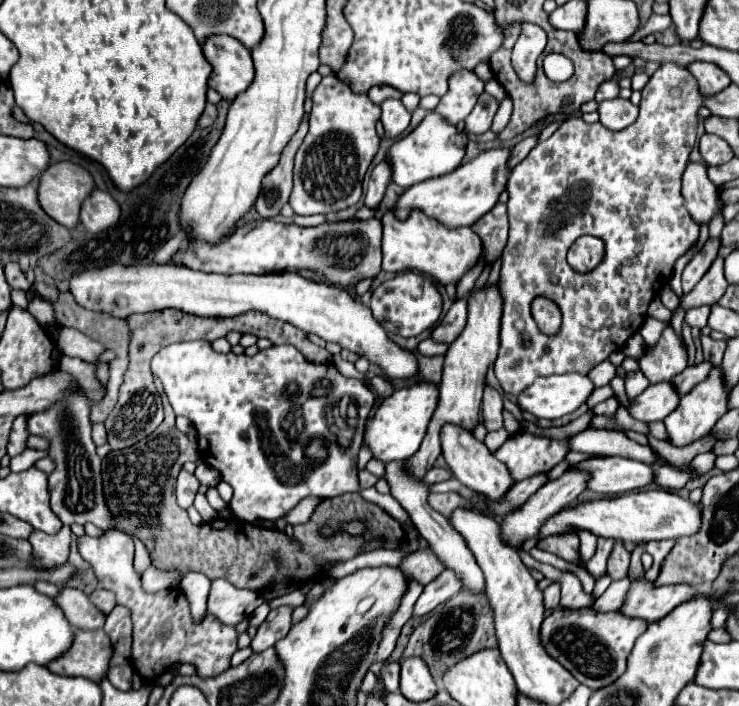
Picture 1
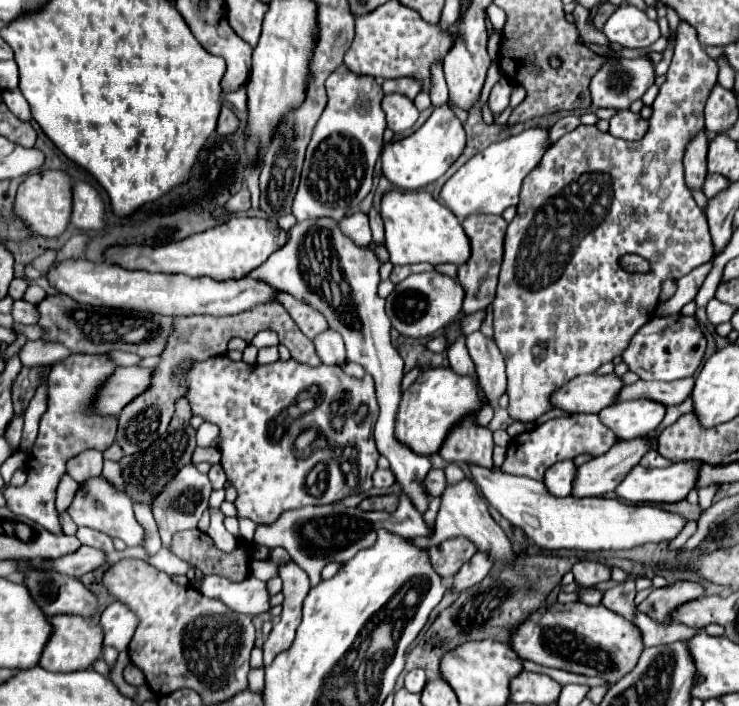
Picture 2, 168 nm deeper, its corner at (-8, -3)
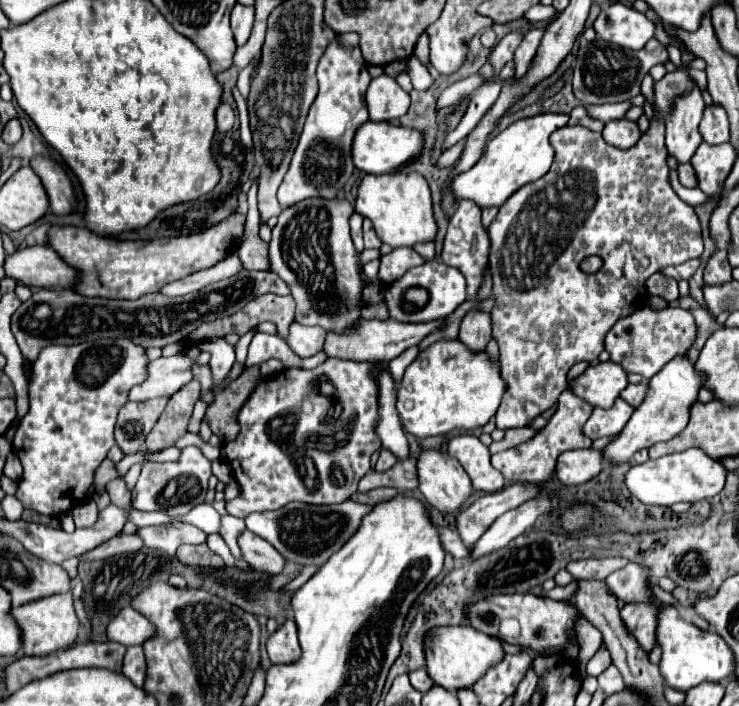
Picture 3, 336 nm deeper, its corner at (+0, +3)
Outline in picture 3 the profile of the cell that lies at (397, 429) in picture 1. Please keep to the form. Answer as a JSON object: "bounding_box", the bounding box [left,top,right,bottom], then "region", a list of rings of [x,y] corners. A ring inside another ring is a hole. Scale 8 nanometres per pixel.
{"bounding_box":[396,341,506,439],"region":[[[438,341],[438,343],[430,345],[426,351],[422,351],[414,359],[414,363],[406,369],[404,379],[400,383],[396,409],[398,409],[404,429],[408,433],[412,433],[418,439],[428,439],[428,437],[436,437],[436,435],[446,435],[456,429],[468,431],[468,429],[486,425],[490,421],[490,417],[496,413],[504,391],[506,391],[506,385],[504,385],[504,379],[500,377],[500,369],[498,369],[498,365],[490,363],[490,357],[486,351],[472,353],[460,341]]]}

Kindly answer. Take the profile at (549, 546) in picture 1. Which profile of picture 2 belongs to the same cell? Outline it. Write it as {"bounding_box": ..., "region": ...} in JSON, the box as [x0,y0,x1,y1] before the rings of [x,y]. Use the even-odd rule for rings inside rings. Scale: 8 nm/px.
{"bounding_box":[572,561,610,587],"region":[[[580,561],[572,567],[574,579],[578,585],[582,587],[590,587],[590,585],[598,585],[604,581],[610,581],[610,567],[602,565],[602,563],[594,563],[594,561]]]}

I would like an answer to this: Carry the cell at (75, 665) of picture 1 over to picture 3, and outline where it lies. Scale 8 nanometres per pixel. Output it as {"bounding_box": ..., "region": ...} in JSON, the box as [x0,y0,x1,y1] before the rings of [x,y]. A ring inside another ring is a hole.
{"bounding_box":[12,593,78,657],"region":[[[62,593],[60,597],[46,597],[44,601],[34,601],[32,605],[24,605],[20,609],[12,609],[16,623],[22,629],[22,649],[24,655],[42,657],[60,649],[70,649],[78,637],[78,617],[74,611],[72,593]]]}

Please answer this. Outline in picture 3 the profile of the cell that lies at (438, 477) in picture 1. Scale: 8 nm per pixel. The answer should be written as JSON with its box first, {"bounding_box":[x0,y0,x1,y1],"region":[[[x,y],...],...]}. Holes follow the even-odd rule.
{"bounding_box":[358,457,418,493],"region":[[[412,457],[408,461],[398,461],[392,469],[384,471],[384,473],[376,473],[370,471],[368,475],[364,475],[360,479],[358,491],[366,493],[378,487],[394,487],[398,491],[416,491],[418,489],[418,467],[416,467],[418,459]]]}

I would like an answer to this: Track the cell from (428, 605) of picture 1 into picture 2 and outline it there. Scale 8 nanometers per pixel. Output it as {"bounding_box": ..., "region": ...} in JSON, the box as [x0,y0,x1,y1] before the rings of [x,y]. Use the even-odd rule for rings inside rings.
{"bounding_box":[452,555,494,593],"region":[[[474,555],[468,563],[464,563],[464,567],[456,573],[456,577],[454,577],[454,585],[452,585],[452,591],[454,593],[460,593],[460,591],[464,591],[464,589],[468,589],[468,587],[472,587],[472,585],[476,585],[476,583],[480,583],[486,575],[488,575],[488,571],[490,571],[490,567],[492,567],[494,563],[492,563],[492,559],[488,559],[488,555]]]}

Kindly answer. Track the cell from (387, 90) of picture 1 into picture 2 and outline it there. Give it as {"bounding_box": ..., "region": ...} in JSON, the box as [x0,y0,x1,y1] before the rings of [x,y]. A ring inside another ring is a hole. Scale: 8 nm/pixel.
{"bounding_box":[382,79,420,99],"region":[[[390,79],[390,81],[384,81],[382,85],[384,93],[402,93],[406,95],[408,99],[414,99],[416,93],[420,91],[420,81],[418,79]]]}

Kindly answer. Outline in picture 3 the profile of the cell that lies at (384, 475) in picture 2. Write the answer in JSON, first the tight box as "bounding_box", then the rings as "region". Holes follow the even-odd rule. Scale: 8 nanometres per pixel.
{"bounding_box":[374,449,396,473],"region":[[[380,449],[380,459],[378,459],[378,463],[376,463],[374,471],[382,473],[382,471],[390,469],[394,463],[396,463],[396,457],[392,457],[392,453],[388,453],[386,449]]]}

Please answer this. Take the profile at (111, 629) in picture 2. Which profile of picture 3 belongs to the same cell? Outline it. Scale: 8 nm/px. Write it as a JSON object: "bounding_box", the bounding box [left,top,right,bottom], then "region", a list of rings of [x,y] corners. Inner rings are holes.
{"bounding_box":[106,607,154,647],"region":[[[124,607],[116,617],[110,619],[106,627],[106,637],[108,641],[118,641],[126,647],[130,645],[142,645],[144,639],[152,637],[154,629],[148,623],[146,617],[142,617],[136,609]]]}

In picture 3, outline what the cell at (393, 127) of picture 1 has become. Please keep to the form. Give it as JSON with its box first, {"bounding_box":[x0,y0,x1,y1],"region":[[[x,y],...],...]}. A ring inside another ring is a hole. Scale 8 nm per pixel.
{"bounding_box":[366,77,410,121],"region":[[[376,77],[372,79],[366,91],[366,103],[372,121],[388,121],[406,115],[410,107],[410,95],[402,91],[402,87],[392,81],[392,77]]]}

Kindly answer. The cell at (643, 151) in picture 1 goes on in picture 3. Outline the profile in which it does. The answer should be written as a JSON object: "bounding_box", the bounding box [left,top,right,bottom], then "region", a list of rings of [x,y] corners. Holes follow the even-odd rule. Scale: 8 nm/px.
{"bounding_box":[488,67,704,429],"region":[[[678,67],[676,71],[672,73],[666,73],[660,81],[654,83],[654,115],[652,115],[652,121],[650,121],[650,127],[648,131],[638,139],[638,143],[630,149],[618,149],[618,147],[612,147],[604,141],[604,137],[600,133],[594,133],[582,125],[566,125],[566,127],[560,127],[558,131],[552,133],[550,137],[550,143],[556,151],[556,157],[554,157],[554,163],[550,167],[550,171],[540,177],[538,181],[532,181],[524,187],[520,187],[498,211],[496,219],[490,223],[488,227],[488,235],[490,235],[490,275],[492,275],[492,297],[494,297],[494,309],[492,309],[492,337],[498,341],[498,347],[500,347],[500,373],[506,381],[506,391],[504,393],[504,399],[498,407],[498,413],[496,413],[496,427],[500,429],[508,429],[508,427],[526,427],[536,415],[544,413],[546,409],[550,409],[560,393],[568,387],[566,383],[566,377],[568,377],[568,371],[574,363],[578,361],[594,361],[598,359],[598,355],[604,351],[604,337],[606,333],[612,329],[612,325],[622,319],[622,317],[628,317],[636,311],[636,305],[644,305],[646,299],[648,299],[648,293],[646,293],[646,279],[656,273],[656,271],[662,271],[670,265],[682,265],[686,263],[688,259],[694,259],[694,257],[700,257],[702,251],[704,251],[704,239],[702,239],[702,227],[700,227],[700,221],[698,221],[698,215],[694,211],[692,205],[684,203],[676,191],[672,189],[670,185],[670,167],[668,167],[668,149],[666,149],[666,143],[664,143],[664,131],[666,131],[666,117],[668,113],[674,111],[674,103],[680,95],[686,95],[692,87],[696,85],[696,81],[690,77],[688,69],[686,67]],[[590,255],[598,255],[604,259],[604,267],[598,271],[598,273],[584,273],[580,269],[580,263],[590,257]]]}

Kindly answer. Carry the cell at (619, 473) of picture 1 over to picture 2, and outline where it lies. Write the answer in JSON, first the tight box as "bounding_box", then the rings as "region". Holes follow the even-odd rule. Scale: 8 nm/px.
{"bounding_box":[616,463,702,503],"region":[[[676,463],[660,469],[646,469],[638,465],[616,487],[616,495],[628,503],[678,503],[684,501],[692,489],[696,489],[700,467],[702,465],[696,463]]]}

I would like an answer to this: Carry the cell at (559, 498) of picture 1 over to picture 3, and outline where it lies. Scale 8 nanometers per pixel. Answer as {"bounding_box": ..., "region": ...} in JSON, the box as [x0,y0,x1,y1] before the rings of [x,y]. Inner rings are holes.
{"bounding_box":[602,357,700,465],"region":[[[676,357],[676,361],[670,361],[660,375],[656,375],[652,381],[648,381],[648,397],[644,403],[632,413],[626,427],[602,449],[602,457],[610,465],[622,465],[634,457],[640,449],[650,449],[654,443],[668,441],[676,437],[686,425],[688,425],[688,409],[696,401],[698,389],[700,389],[700,377],[694,373],[694,365],[686,357]]]}

